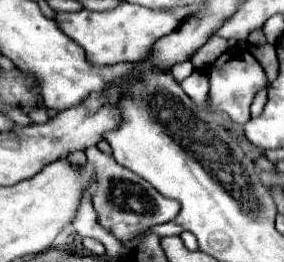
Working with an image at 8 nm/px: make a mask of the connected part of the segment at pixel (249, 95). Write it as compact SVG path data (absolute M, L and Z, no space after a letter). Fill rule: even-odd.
M243 47L227 49L209 67L207 77L209 77L209 83L211 83L211 89L209 89L209 105L215 111L227 113L239 125L247 123L249 121L249 107L251 107L257 91L261 91L267 85L267 75L265 75L263 67L257 63L257 59L249 51L243 51Z

